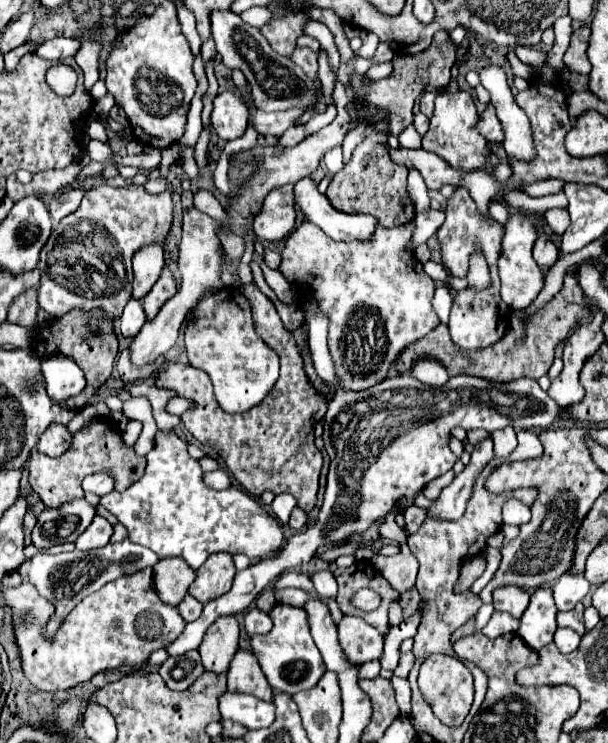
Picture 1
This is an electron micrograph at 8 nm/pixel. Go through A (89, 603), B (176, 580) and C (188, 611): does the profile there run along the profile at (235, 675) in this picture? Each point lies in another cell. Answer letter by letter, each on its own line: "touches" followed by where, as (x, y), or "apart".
A: apart
B: apart
C: apart

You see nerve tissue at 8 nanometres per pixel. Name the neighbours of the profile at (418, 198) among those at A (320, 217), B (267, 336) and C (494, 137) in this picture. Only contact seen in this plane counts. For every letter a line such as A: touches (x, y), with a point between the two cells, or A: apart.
A: apart
B: apart
C: apart

